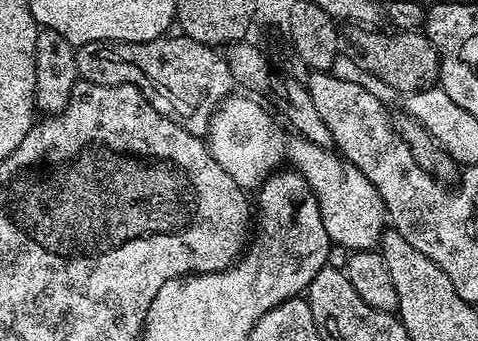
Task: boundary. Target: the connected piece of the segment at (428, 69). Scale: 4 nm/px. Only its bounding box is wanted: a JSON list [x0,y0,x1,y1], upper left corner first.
[353,28,441,96]

